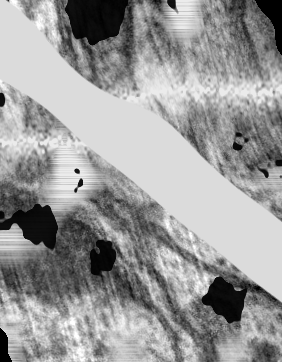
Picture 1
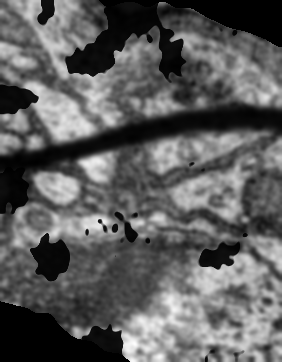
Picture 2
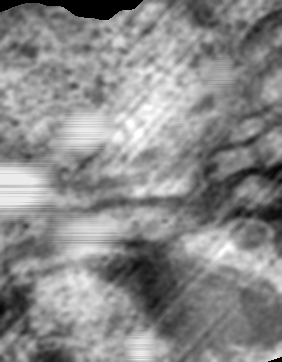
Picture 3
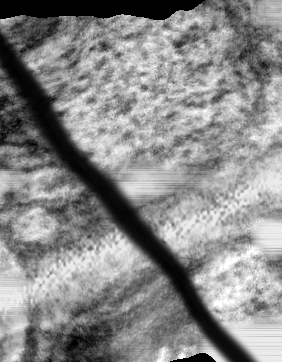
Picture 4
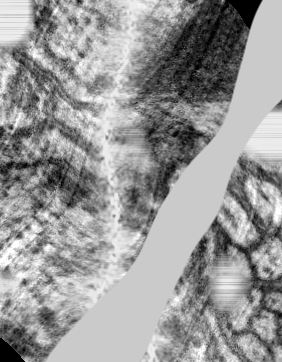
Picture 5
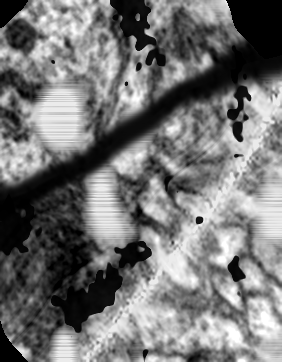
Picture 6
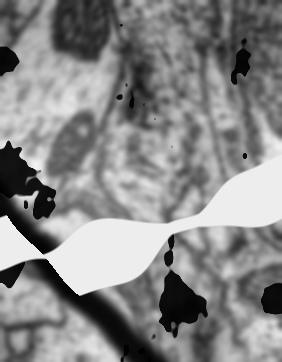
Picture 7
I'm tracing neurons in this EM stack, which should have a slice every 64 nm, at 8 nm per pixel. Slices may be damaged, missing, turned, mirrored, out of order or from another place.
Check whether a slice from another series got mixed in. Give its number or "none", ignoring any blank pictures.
7

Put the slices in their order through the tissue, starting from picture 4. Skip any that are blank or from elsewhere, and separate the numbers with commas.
4, 3, 5, 6, 2, 1

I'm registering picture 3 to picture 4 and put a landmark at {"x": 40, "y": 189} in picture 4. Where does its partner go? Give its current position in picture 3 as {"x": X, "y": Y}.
{"x": 242, "y": 161}

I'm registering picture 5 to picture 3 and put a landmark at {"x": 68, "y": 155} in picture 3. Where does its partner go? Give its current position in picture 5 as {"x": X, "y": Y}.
{"x": 50, "y": 177}

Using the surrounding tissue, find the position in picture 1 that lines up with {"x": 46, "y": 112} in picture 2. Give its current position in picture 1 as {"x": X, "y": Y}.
{"x": 141, "y": 28}

